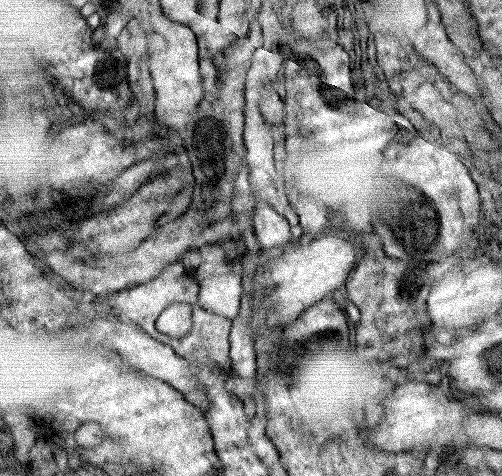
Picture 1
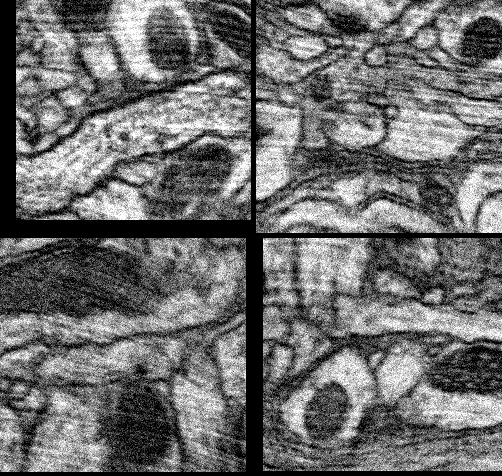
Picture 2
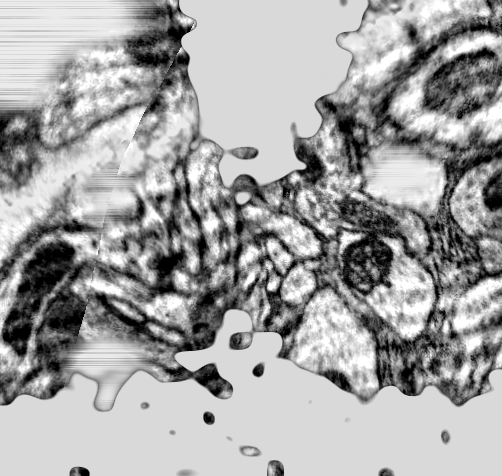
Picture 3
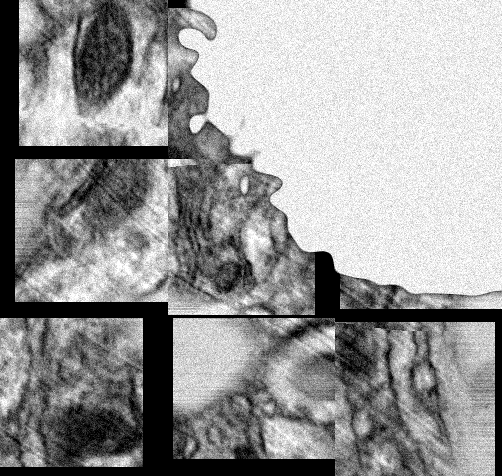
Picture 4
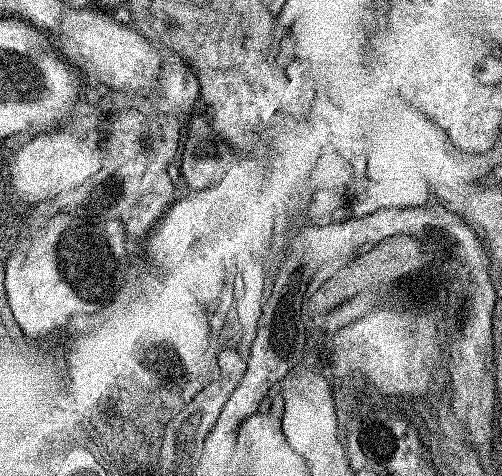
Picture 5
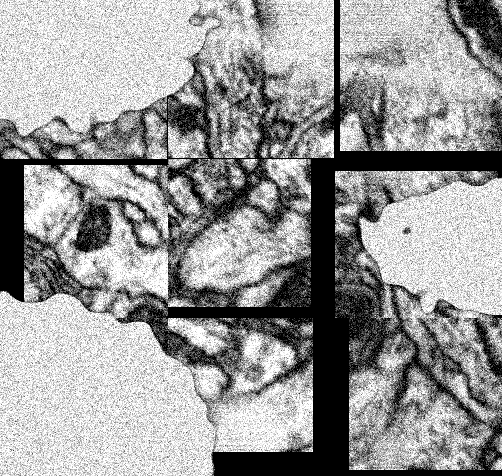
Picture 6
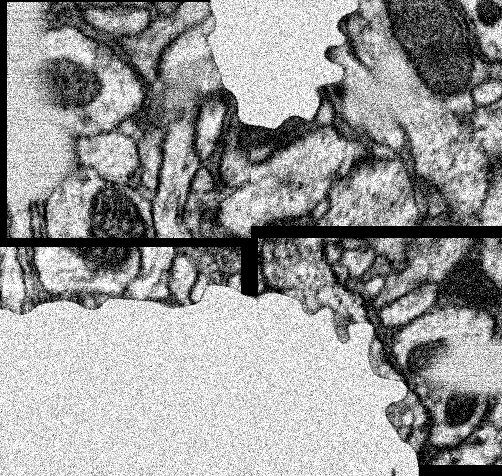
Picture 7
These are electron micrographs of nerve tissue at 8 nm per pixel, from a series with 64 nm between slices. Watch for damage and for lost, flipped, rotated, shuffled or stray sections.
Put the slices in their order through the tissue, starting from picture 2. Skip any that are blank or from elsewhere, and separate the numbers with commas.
2, 7, 6, 4, 1, 5, 3

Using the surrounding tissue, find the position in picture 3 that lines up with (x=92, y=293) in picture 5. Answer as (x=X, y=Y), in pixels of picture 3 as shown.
(x=358, y=283)

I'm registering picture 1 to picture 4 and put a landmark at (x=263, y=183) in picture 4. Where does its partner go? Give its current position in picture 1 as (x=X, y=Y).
(x=435, y=74)

